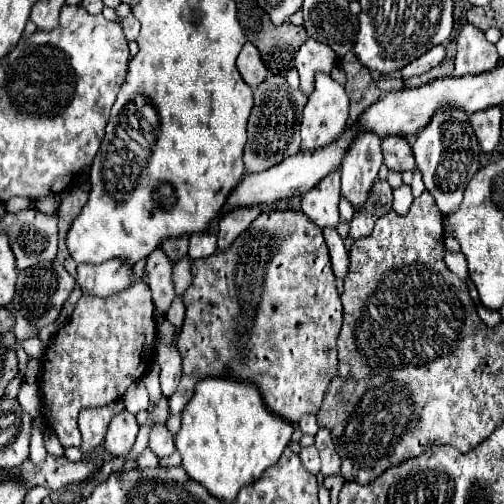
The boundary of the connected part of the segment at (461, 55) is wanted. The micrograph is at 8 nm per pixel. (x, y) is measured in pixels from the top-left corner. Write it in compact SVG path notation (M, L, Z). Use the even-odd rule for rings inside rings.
M465 24L457 40L457 58L455 58L455 76L483 74L493 70L499 64L499 54L493 44L485 40L483 30L473 24Z

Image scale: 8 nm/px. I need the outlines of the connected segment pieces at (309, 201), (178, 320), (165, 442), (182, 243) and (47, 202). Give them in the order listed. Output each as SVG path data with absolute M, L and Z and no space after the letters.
M331 172L301 196L301 210L319 228L335 228L339 222L339 196L339 172Z
M177 296L175 300L173 300L173 304L171 304L171 308L167 310L167 320L175 326L175 328L181 328L181 324L183 324L183 318L185 318L185 304L183 304L183 298L181 296Z
M155 424L153 426L151 436L149 436L149 448L155 452L157 458L165 458L165 456L169 456L169 454L175 452L173 436L165 428L165 424Z
M177 236L177 238L165 238L161 242L161 248L169 254L169 258L177 262L187 254L187 244L189 244L189 236Z
M53 194L35 200L35 208L41 210L41 212L47 212L47 214L55 212L55 206L59 206L59 200L57 200L57 196L53 196Z

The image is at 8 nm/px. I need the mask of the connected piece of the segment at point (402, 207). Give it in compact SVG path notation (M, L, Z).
M399 186L393 190L393 210L399 212L399 214L405 214L409 210L413 202L413 196L411 196L411 188L409 186Z

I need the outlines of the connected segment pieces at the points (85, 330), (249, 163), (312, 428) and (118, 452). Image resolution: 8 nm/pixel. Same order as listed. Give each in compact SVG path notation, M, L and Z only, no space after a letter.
M141 280L109 298L81 296L69 322L55 334L41 362L39 388L43 394L43 414L63 448L81 444L77 424L81 410L121 400L125 390L147 372L153 362L155 334L151 290Z
M279 74L263 80L255 90L255 104L247 122L247 144L245 144L245 170L263 172L271 166L283 162L289 156L299 154L299 124L301 110L307 104L307 96L301 90L293 90L287 80Z
M307 414L307 416L303 416L303 418L297 422L297 426L299 426L299 430L301 430L303 434L311 434L311 436L315 436L317 430L319 430L317 420L315 420L315 414Z
M125 410L117 414L109 422L109 428L105 434L105 450L111 456L127 456L135 444L137 432L139 432L139 424L131 412Z

